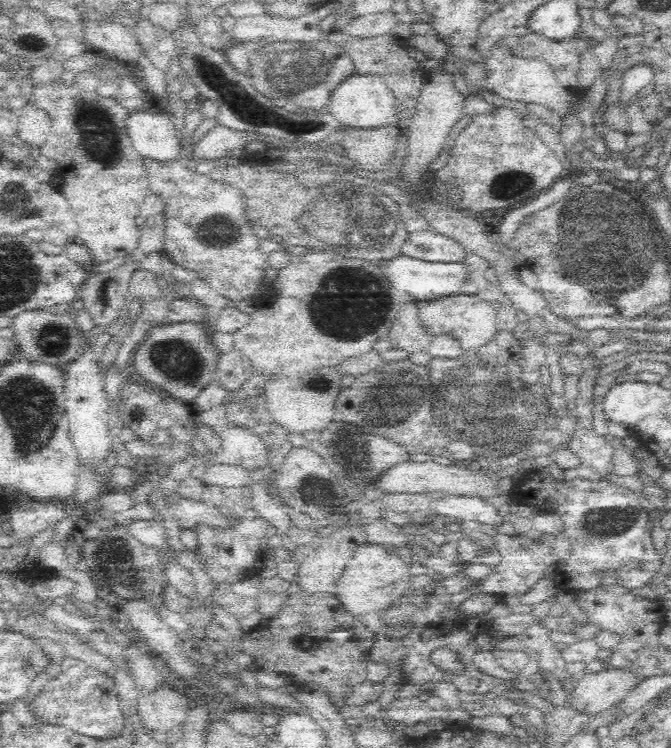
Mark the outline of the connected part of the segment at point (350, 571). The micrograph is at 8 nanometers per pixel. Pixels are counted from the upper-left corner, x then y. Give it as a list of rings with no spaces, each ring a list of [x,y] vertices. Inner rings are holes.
[[[366,542],[358,544],[347,561],[336,584],[334,594],[343,604],[345,610],[358,618],[368,627],[374,627],[379,621],[378,613],[391,605],[397,604],[400,598],[411,592],[414,576],[410,574],[412,562],[398,555],[398,544],[380,544]]]

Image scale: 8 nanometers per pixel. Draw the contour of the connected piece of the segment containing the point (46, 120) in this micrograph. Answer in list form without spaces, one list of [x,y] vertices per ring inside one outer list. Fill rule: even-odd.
[[[32,105],[18,111],[18,137],[28,147],[40,147],[46,143],[52,130],[51,120],[46,113]]]

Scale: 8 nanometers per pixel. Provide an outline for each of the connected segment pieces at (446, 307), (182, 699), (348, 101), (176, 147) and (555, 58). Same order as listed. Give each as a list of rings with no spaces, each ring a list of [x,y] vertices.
[[[466,294],[450,295],[433,301],[422,303],[419,317],[423,325],[432,334],[452,334],[461,344],[464,351],[477,349],[494,340],[497,326],[497,312],[490,302],[478,296],[466,296]]]
[[[160,688],[137,699],[137,712],[143,728],[160,732],[164,728],[174,729],[176,724],[184,721],[192,705],[193,701],[182,690]]]
[[[354,73],[331,92],[331,97],[325,108],[332,113],[341,126],[353,129],[379,129],[383,126],[404,126],[404,119],[398,116],[396,96],[380,75]]]
[[[133,112],[126,119],[126,131],[144,159],[166,164],[180,157],[181,134],[166,112]]]
[[[529,32],[518,37],[514,51],[516,54],[544,59],[557,75],[560,86],[565,89],[578,85],[580,55],[587,46],[596,44],[593,40],[579,38],[567,41],[553,41],[538,33]]]

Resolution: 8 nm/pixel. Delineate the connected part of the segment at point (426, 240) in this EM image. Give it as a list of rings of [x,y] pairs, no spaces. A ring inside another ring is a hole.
[[[410,229],[400,244],[404,256],[426,262],[464,262],[467,247],[460,241],[436,231]]]

